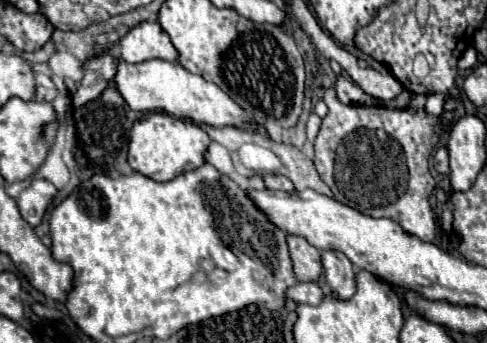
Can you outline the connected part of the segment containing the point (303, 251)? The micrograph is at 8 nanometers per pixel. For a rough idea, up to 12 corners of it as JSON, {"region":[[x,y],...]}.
{"region":[[288,235],[298,281],[318,281],[320,251],[304,237]]}

